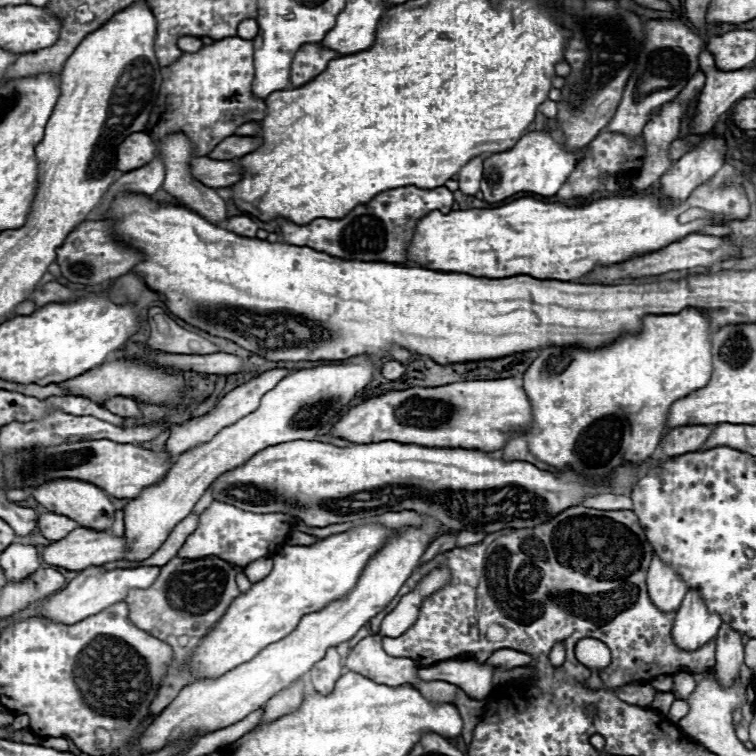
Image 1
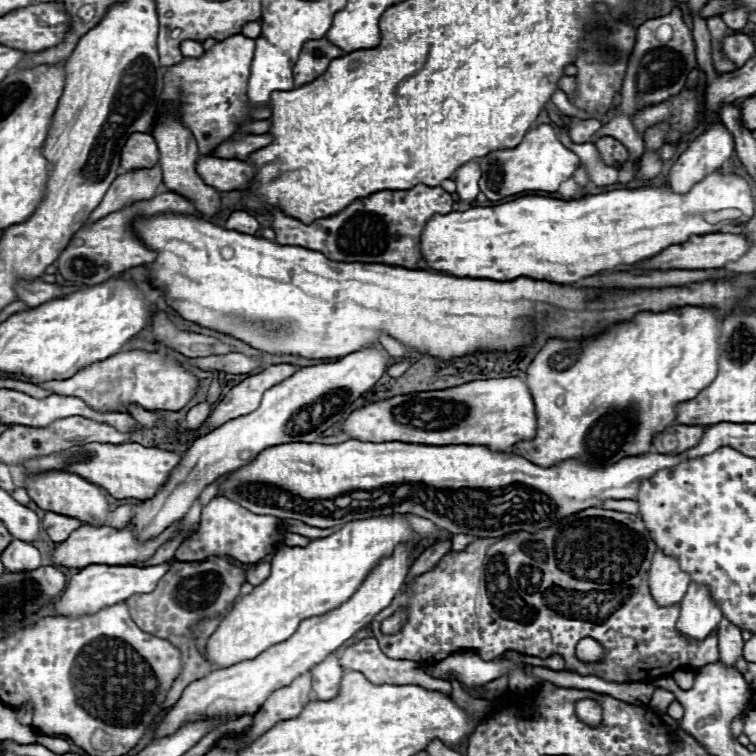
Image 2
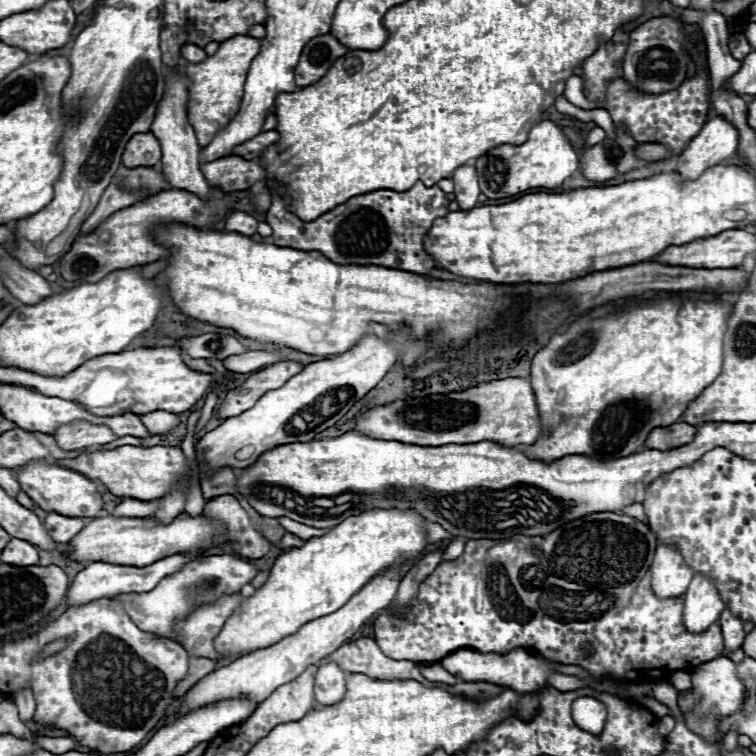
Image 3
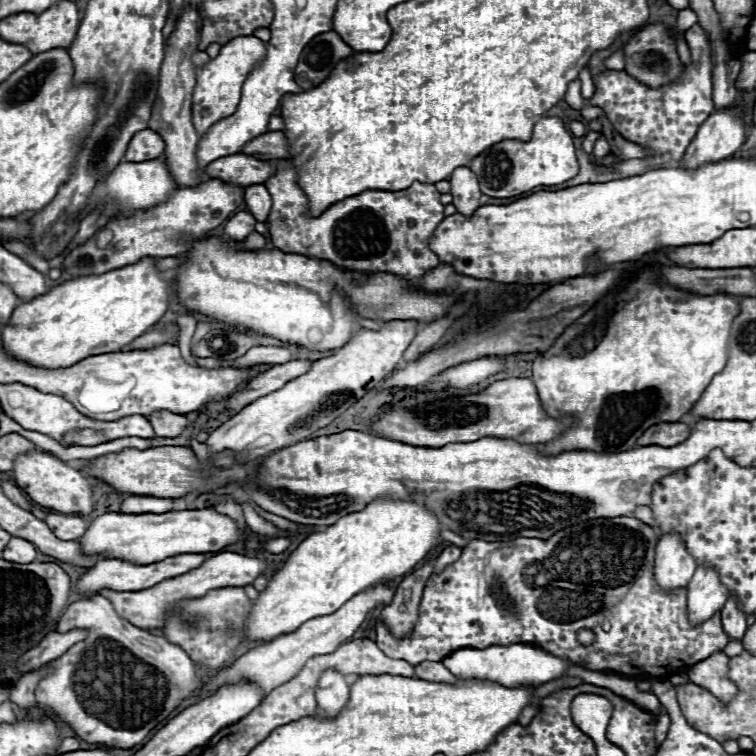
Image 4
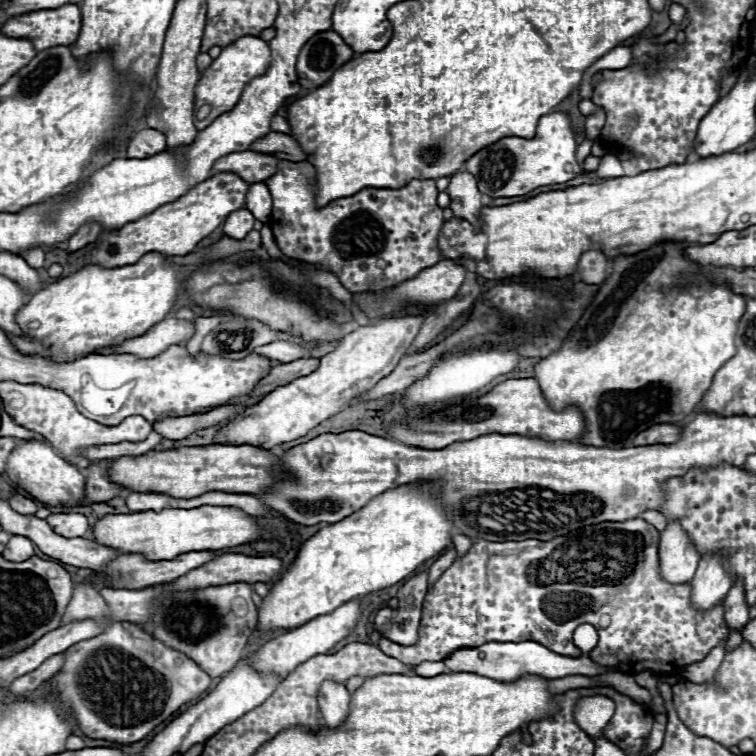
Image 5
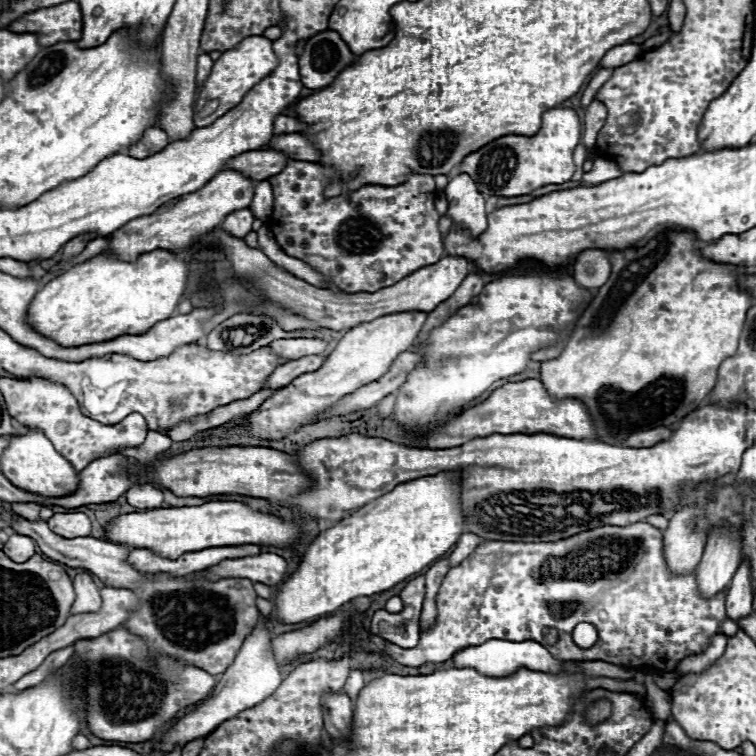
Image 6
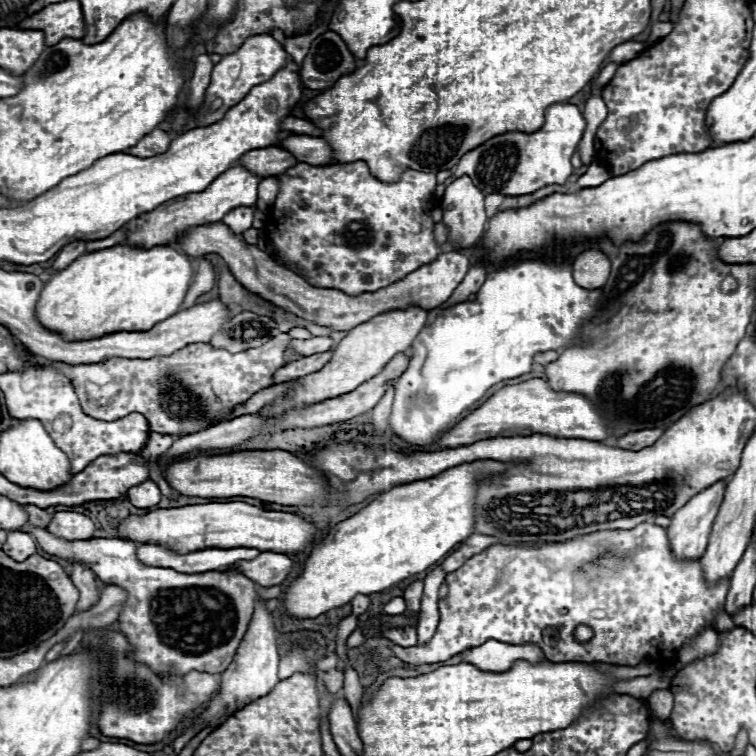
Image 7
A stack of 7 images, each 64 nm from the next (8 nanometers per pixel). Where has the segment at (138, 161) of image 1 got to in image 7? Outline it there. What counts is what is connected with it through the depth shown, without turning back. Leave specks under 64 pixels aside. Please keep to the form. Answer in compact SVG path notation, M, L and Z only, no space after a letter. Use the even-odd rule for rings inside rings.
M156 128L154 132L150 132L142 140L138 140L128 152L138 158L152 158L158 154L164 154L170 148L170 142L172 142L172 136L168 132Z

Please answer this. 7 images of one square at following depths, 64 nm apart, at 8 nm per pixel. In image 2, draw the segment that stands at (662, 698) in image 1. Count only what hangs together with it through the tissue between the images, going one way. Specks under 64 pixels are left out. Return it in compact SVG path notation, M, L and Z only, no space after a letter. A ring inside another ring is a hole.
M656 688L654 694L652 694L652 700L650 700L650 706L652 706L652 708L662 708L662 710L666 710L672 702L674 702L674 694L672 694L672 692L668 692L668 690L664 690L664 688Z

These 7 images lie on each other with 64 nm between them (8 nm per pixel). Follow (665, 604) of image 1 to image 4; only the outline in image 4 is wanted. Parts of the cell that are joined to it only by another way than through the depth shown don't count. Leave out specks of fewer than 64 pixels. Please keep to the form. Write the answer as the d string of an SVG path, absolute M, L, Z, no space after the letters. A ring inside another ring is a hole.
M664 534L656 546L656 582L664 590L684 588L692 580L696 570L694 556L686 550L686 544L680 534Z

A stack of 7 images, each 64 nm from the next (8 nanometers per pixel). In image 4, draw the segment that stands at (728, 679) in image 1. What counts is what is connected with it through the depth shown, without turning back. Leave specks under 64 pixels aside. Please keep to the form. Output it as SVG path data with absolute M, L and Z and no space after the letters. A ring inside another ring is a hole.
M730 596L724 604L724 608L720 610L720 614L722 614L724 632L730 636L730 640L740 640L742 632L746 632L748 624L746 624L746 614L738 608L738 598Z

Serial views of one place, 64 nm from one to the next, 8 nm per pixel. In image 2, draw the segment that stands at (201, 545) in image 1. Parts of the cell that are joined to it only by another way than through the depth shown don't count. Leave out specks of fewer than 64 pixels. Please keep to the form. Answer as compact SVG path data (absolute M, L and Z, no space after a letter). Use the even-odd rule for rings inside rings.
M218 496L202 508L202 520L200 520L198 532L192 536L192 540L186 540L176 550L176 558L184 562L184 560L204 560L210 554L218 554L218 556L226 554L230 558L236 558L242 564L252 564L262 560L266 554L270 554L276 548L272 534L280 524L282 520L276 516L254 514L242 508L240 504L232 502L230 498Z

